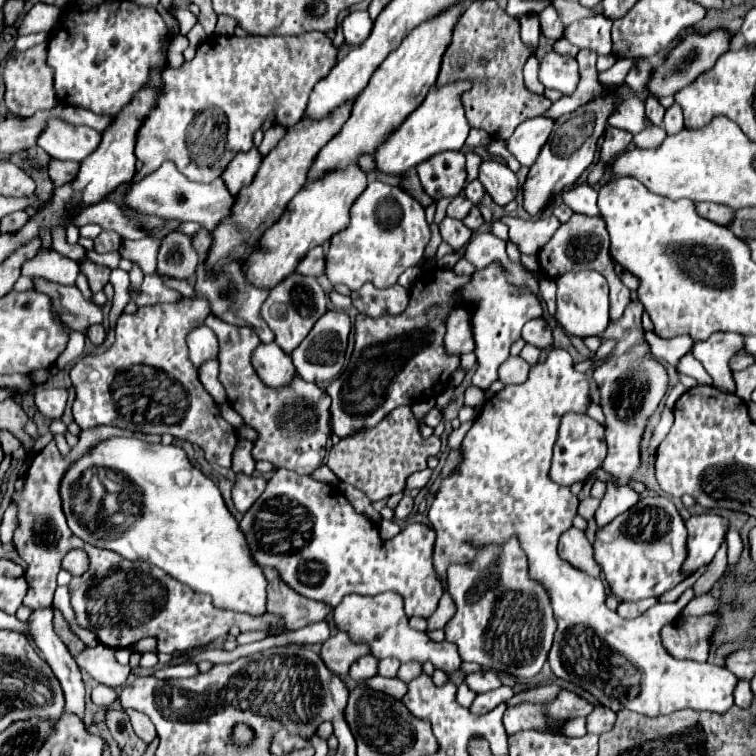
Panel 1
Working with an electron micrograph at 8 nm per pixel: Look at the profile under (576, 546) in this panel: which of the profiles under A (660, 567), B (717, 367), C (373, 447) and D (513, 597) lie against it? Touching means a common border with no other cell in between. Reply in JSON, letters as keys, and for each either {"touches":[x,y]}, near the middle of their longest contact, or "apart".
{"A":{"touches":[596,561]},"B":"apart","C":"apart","D":"apart"}

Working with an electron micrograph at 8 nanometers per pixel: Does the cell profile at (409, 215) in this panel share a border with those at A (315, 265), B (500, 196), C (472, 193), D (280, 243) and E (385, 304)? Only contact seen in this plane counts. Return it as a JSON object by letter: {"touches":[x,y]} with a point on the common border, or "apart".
{"A":{"touches":[325,262]},"B":"apart","C":"apart","D":{"touches":[349,211]},"E":{"touches":[373,285]}}

